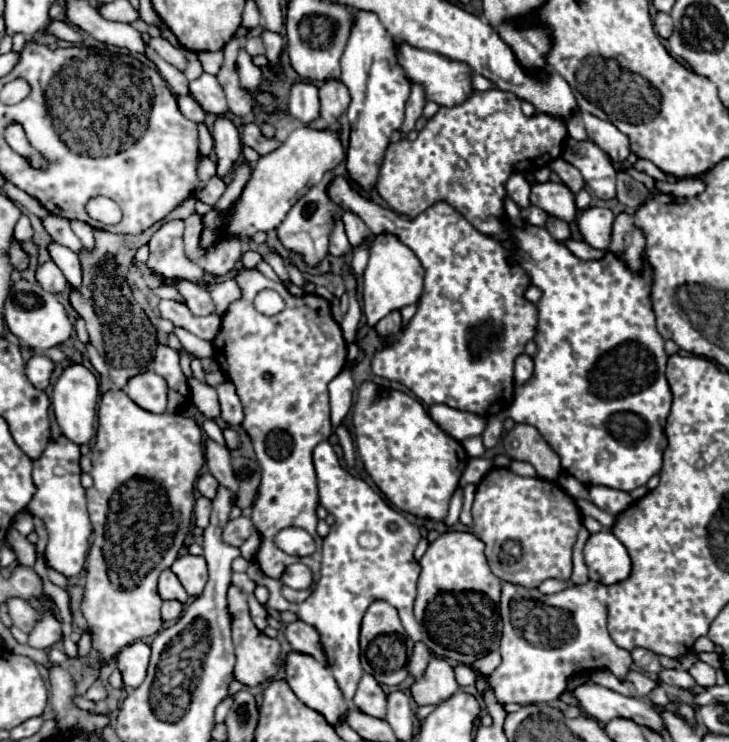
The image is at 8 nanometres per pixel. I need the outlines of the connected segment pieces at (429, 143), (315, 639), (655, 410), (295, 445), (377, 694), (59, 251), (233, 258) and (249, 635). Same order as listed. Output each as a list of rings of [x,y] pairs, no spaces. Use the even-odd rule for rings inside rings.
[[[475,91],[471,99],[467,99],[463,105],[457,107],[441,107],[419,131],[415,141],[401,139],[399,143],[391,143],[385,161],[379,173],[377,191],[385,199],[385,203],[401,215],[417,217],[423,213],[429,205],[437,201],[447,201],[453,205],[467,221],[473,223],[481,233],[497,239],[507,241],[509,239],[509,225],[505,223],[505,207],[503,201],[507,199],[505,183],[509,175],[515,169],[527,169],[529,167],[529,153],[545,153],[545,165],[561,157],[563,143],[567,139],[567,127],[549,115],[535,115],[525,117],[521,111],[521,103],[513,93],[505,91]]]
[[[295,621],[295,623],[285,625],[285,635],[287,635],[287,641],[291,643],[293,651],[311,655],[321,665],[329,667],[329,661],[325,661],[325,651],[321,649],[321,639],[319,639],[317,629],[313,629],[311,625],[307,625],[303,621]]]
[[[525,225],[525,229],[511,231],[515,239],[513,261],[519,259],[529,273],[531,283],[543,291],[543,297],[537,303],[539,325],[535,343],[539,353],[533,359],[533,377],[515,389],[515,399],[503,413],[489,419],[483,431],[483,445],[485,449],[495,447],[499,441],[499,423],[511,417],[515,423],[533,425],[561,457],[563,471],[583,485],[633,491],[661,471],[663,449],[667,445],[663,429],[673,399],[665,379],[665,339],[657,333],[649,297],[653,267],[643,255],[643,269],[641,273],[635,273],[611,251],[597,261],[583,261],[575,257],[565,243],[555,241],[545,227]]]
[[[241,269],[235,281],[243,297],[229,305],[221,329],[213,339],[213,349],[221,371],[237,389],[245,413],[241,427],[249,433],[263,471],[251,515],[261,535],[255,561],[261,571],[273,579],[281,577],[287,565],[301,561],[313,571],[313,579],[317,581],[321,569],[321,537],[315,531],[319,495],[313,447],[331,435],[327,383],[345,367],[345,341],[325,299],[317,295],[293,297],[285,285],[267,279],[257,269]],[[263,289],[273,289],[283,297],[285,309],[281,313],[267,317],[253,307],[255,293]],[[285,527],[305,529],[317,541],[317,551],[301,559],[283,553],[269,533],[279,533]]]
[[[363,675],[357,687],[357,693],[353,697],[353,705],[361,709],[361,713],[365,715],[383,719],[387,709],[387,695],[383,693],[381,685],[371,675]]]
[[[49,243],[47,251],[49,251],[49,257],[55,261],[55,265],[63,271],[65,279],[71,283],[71,287],[77,287],[81,283],[81,265],[79,265],[77,253],[73,253],[71,249],[59,243]]]
[[[223,239],[217,245],[213,245],[203,261],[199,263],[205,273],[209,275],[225,275],[229,273],[235,263],[241,259],[241,241],[239,239]]]
[[[233,585],[227,591],[227,603],[229,603],[229,611],[233,613],[233,643],[235,643],[235,655],[237,655],[237,663],[235,663],[235,671],[233,677],[247,685],[247,687],[257,687],[267,683],[269,679],[275,677],[275,673],[279,671],[281,665],[281,645],[277,639],[271,639],[267,635],[261,635],[259,629],[253,625],[251,617],[249,617],[249,607],[247,607],[247,595],[241,587]]]

